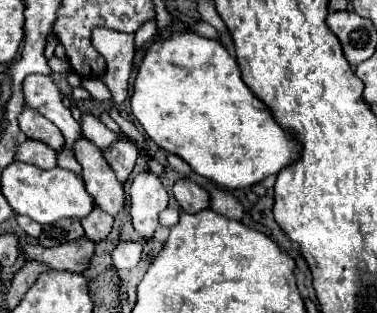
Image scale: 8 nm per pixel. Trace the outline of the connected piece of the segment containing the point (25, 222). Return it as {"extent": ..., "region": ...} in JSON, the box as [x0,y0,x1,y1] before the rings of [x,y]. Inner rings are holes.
{"extent":[16,217,42,237],"region":[[[18,217],[16,221],[18,221],[20,229],[22,229],[26,235],[30,235],[30,237],[38,237],[40,231],[42,231],[42,227],[40,227],[38,223],[34,223],[30,217]]]}

